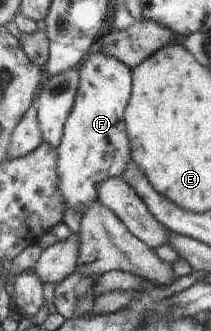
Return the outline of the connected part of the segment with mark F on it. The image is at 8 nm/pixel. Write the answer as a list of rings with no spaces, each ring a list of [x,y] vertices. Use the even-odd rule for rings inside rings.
[[[99,49],[91,53],[80,65],[81,84],[77,93],[73,112],[65,125],[65,136],[59,145],[58,173],[61,179],[61,192],[67,207],[78,210],[82,215],[100,197],[97,185],[110,178],[121,177],[128,169],[132,157],[129,133],[125,120],[125,109],[133,96],[133,69],[117,57],[109,56]]]

